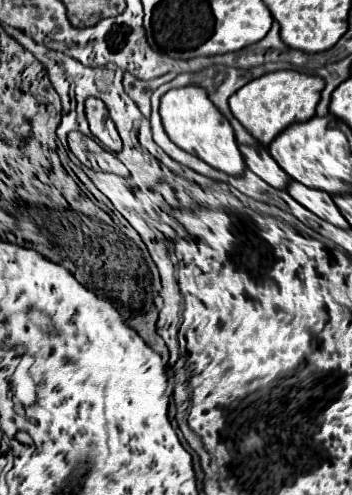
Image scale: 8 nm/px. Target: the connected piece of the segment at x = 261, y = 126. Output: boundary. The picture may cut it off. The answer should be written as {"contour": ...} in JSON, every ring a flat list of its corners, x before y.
{"contour":[[295,70,269,72,269,74,263,74,261,78,251,80,241,90,237,90,229,98,229,106,233,116,249,130,249,134,257,138,263,146,269,146,269,142,287,126,295,122,307,122,315,116,315,108,317,108,317,102,321,100,323,86,325,86,325,80,319,76,309,76]]}

